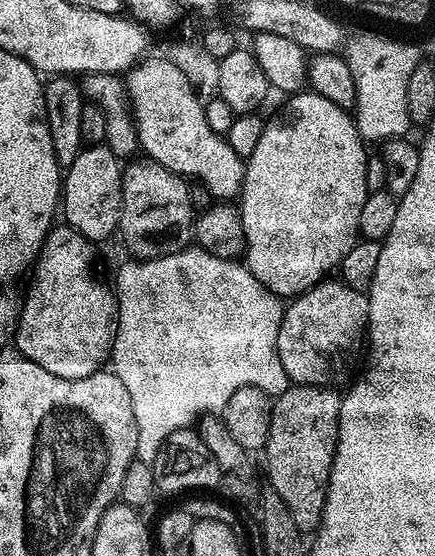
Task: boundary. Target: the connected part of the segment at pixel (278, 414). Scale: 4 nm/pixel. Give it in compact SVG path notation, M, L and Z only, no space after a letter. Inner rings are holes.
M290 385L286 393L275 396L272 404L270 433L262 452L268 466L266 483L286 501L290 517L302 533L315 532L320 526L338 441L341 398L341 392L330 387Z

